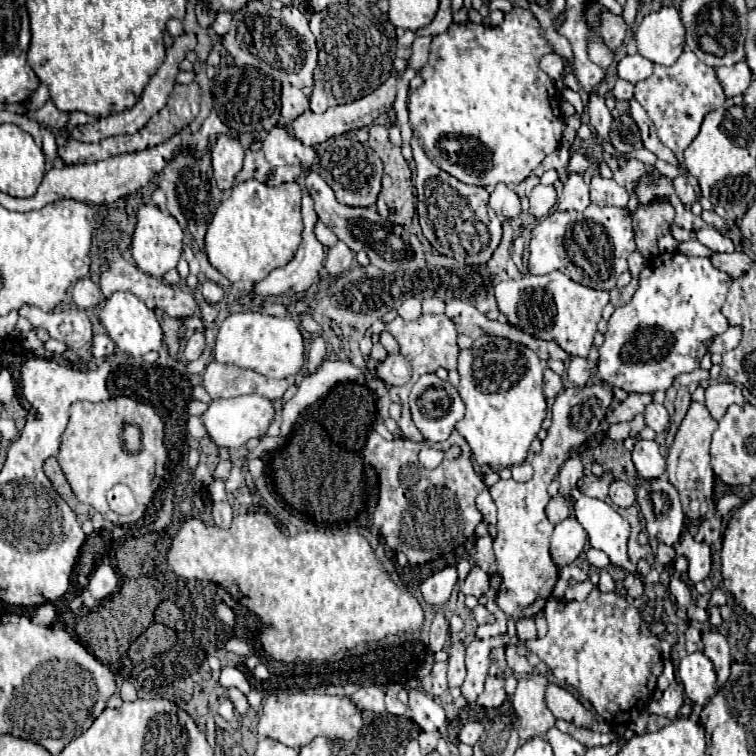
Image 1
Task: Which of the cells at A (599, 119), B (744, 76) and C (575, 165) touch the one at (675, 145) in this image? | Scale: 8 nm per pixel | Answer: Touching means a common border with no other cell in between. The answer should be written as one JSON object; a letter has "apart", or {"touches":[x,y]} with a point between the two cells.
{"A":"apart","B":{"touches":[720,84]},"C":"apart"}

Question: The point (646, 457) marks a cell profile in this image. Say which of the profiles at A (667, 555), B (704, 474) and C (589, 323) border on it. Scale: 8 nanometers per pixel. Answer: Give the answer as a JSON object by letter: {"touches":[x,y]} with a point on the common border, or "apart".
{"A":"apart","B":{"touches":[665,463]},"C":"apart"}

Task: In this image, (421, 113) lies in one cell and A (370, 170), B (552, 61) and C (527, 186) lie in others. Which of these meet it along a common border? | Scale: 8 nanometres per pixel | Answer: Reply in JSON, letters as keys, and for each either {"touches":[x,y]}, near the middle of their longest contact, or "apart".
{"A":"apart","B":{"touches":[546,72]},"C":{"touches":[522,180]}}

